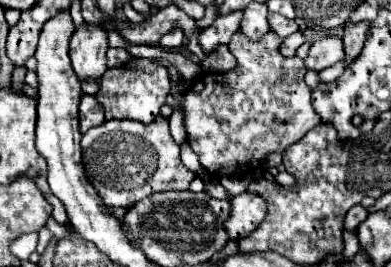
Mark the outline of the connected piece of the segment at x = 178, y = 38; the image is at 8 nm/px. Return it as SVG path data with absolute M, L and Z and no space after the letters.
M174 29L172 33L168 33L168 35L162 35L162 39L160 39L160 47L162 47L162 49L166 49L166 51L180 49L182 45L184 45L182 29Z

